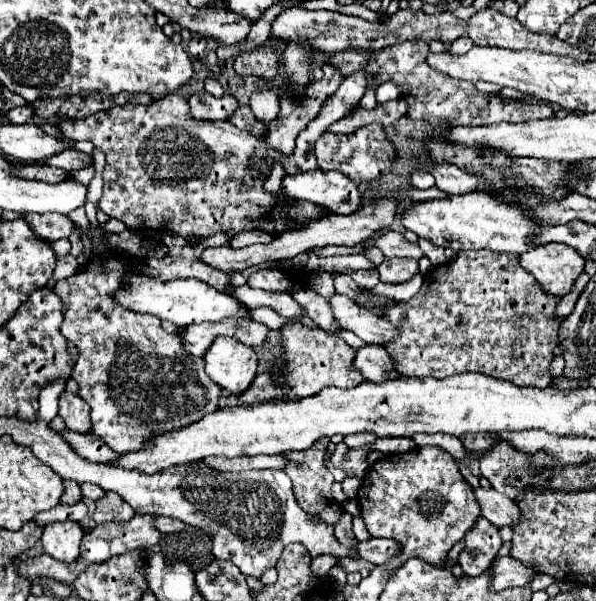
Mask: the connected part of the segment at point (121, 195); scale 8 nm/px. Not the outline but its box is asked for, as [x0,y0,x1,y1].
[58,72,366,238]

